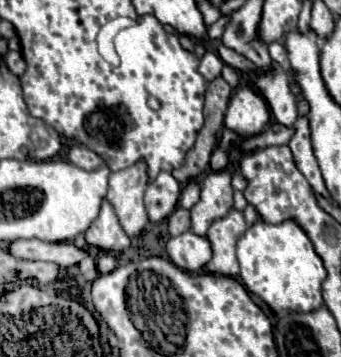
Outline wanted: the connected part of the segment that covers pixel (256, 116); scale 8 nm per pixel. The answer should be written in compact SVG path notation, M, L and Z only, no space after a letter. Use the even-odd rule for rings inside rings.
M243 86L231 96L225 114L227 128L235 130L241 136L255 136L263 132L267 122L269 122L267 102L253 86Z

